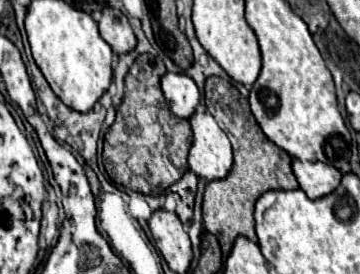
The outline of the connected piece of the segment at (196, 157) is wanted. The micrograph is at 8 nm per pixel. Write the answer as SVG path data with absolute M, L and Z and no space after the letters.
M197 111L191 119L193 147L189 151L189 169L207 181L225 179L233 165L229 137L217 125L211 113Z

